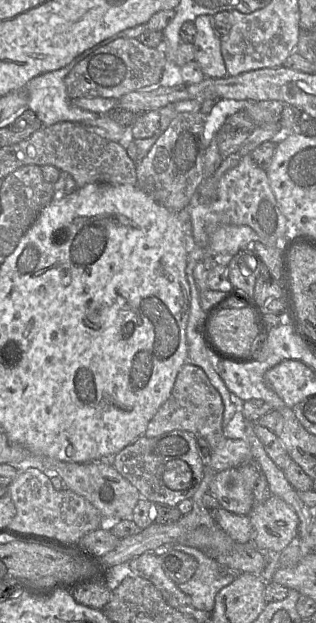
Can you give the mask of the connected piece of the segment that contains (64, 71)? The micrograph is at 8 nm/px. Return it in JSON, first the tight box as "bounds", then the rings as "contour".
{"bounds":[24,49,99,126],"contour":[[[92,49],[79,54],[66,66],[32,78],[24,90],[28,97],[27,108],[32,110],[44,126],[70,121],[80,122],[95,119],[99,114],[81,109],[72,104],[67,94],[65,77],[71,69]]]}

